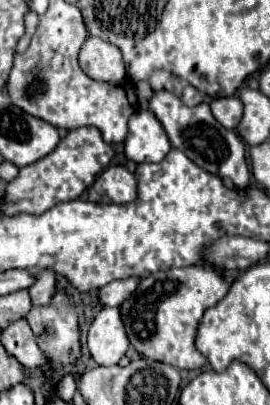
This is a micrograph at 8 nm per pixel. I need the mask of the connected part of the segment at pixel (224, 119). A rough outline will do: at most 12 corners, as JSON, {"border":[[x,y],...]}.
{"border":[[238,96],[210,102],[214,118],[234,130],[242,118]]}

